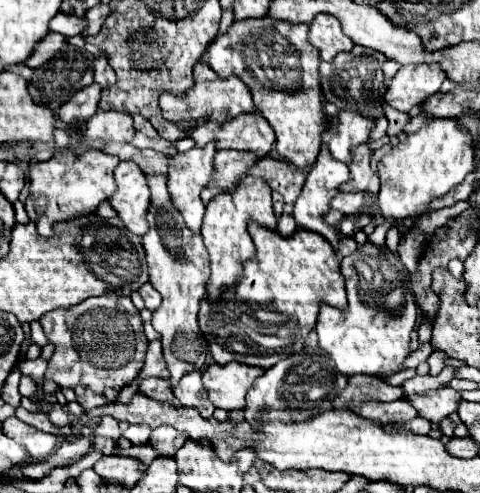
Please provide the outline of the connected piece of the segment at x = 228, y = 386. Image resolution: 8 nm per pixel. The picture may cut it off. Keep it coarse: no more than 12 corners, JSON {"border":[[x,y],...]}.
{"border":[[240,362],[210,364],[202,384],[216,408],[246,406],[260,368]]}

